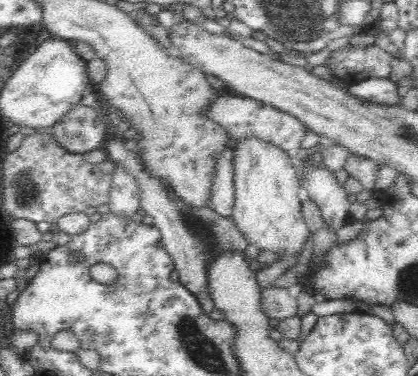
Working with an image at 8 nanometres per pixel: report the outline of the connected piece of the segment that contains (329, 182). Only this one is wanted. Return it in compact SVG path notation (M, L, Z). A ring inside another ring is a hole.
M323 165L322 168L308 166L301 178L304 179L301 184L308 191L310 200L320 209L324 226L334 232L346 226L351 203L346 199L347 194L336 181L334 173Z

